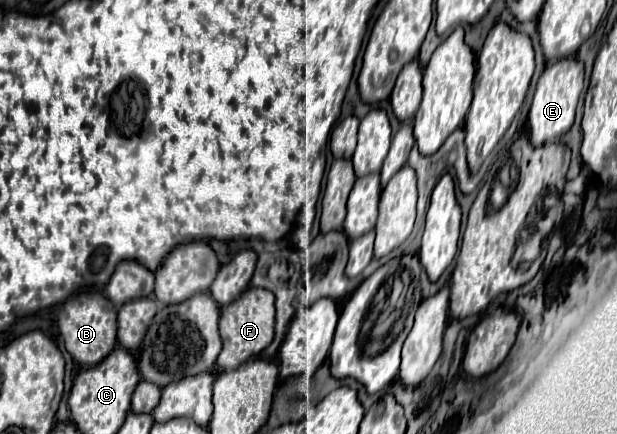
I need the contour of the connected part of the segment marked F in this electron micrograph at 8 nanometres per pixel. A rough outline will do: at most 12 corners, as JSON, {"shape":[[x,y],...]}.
{"shape":[[250,286],[220,312],[218,366],[234,370],[274,336],[274,294]]}

